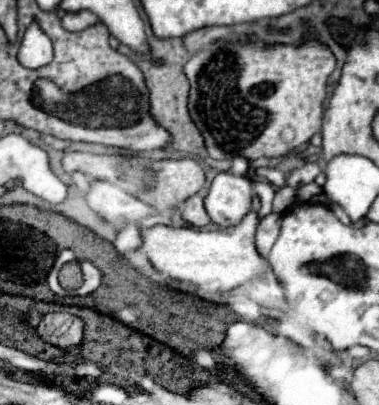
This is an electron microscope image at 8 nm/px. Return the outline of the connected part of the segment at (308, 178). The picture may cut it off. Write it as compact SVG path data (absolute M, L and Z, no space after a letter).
M306 162L302 168L294 170L294 172L288 176L288 186L300 188L300 186L304 186L304 184L310 184L310 182L314 182L314 178L318 176L318 172L320 172L318 164Z

